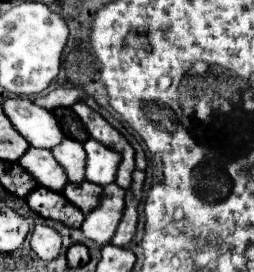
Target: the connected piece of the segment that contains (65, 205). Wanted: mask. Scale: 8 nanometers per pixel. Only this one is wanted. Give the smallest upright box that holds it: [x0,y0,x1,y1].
[26,186,84,228]

